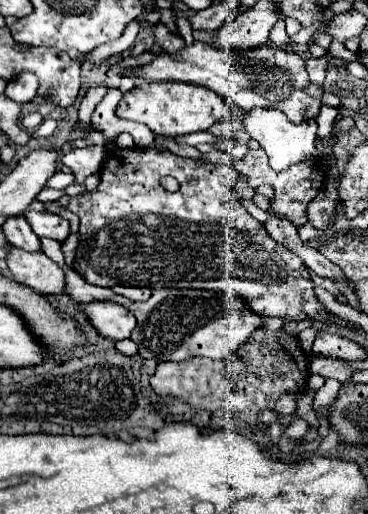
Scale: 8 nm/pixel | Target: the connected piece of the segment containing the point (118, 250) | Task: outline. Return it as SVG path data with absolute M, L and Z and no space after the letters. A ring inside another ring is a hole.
M110 148L102 160L100 184L86 196L62 196L58 202L46 204L46 210L58 212L60 206L70 208L80 218L80 246L76 250L74 268L96 286L146 286L158 288L198 288L222 290L246 298L246 304L262 316L278 316L284 320L328 320L346 324L332 316L316 298L310 272L302 258L268 236L264 226L240 204L236 194L238 172L234 166L204 166L196 160L176 154L158 154L148 148ZM162 176L174 176L180 182L176 192L162 188Z

